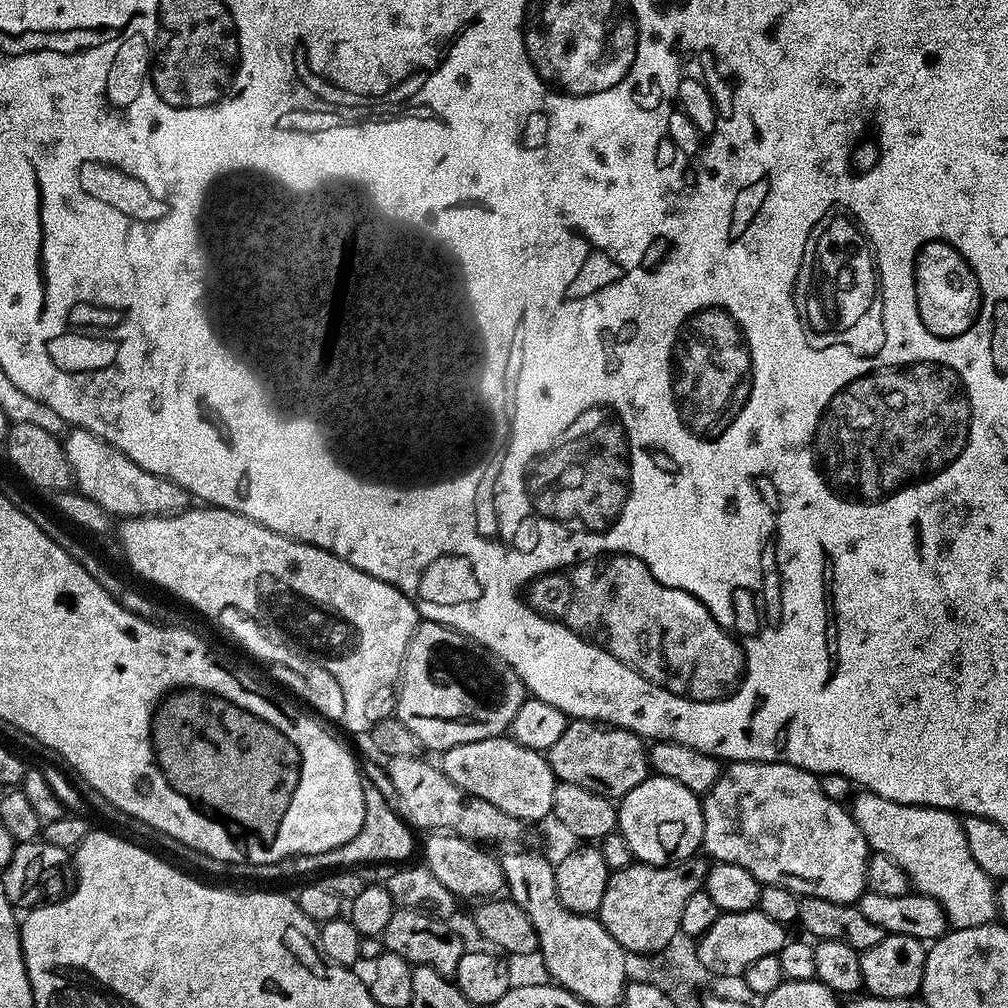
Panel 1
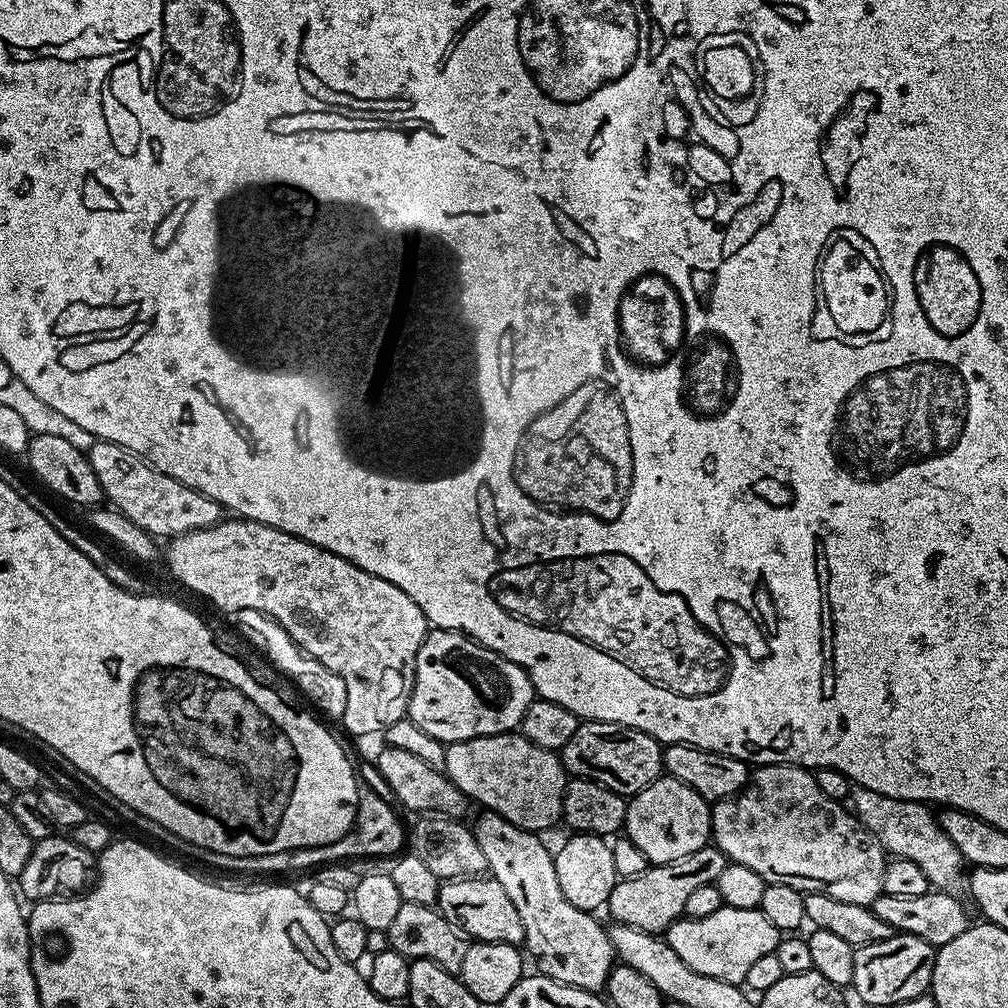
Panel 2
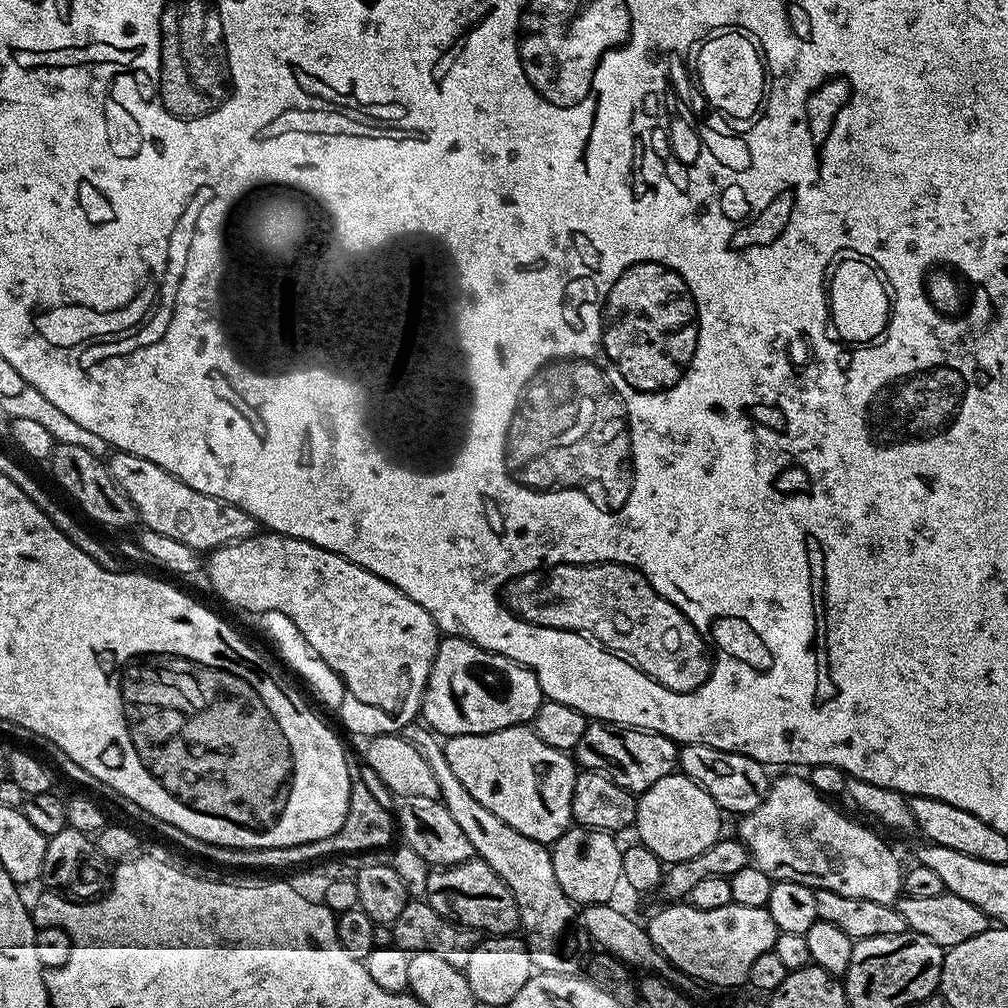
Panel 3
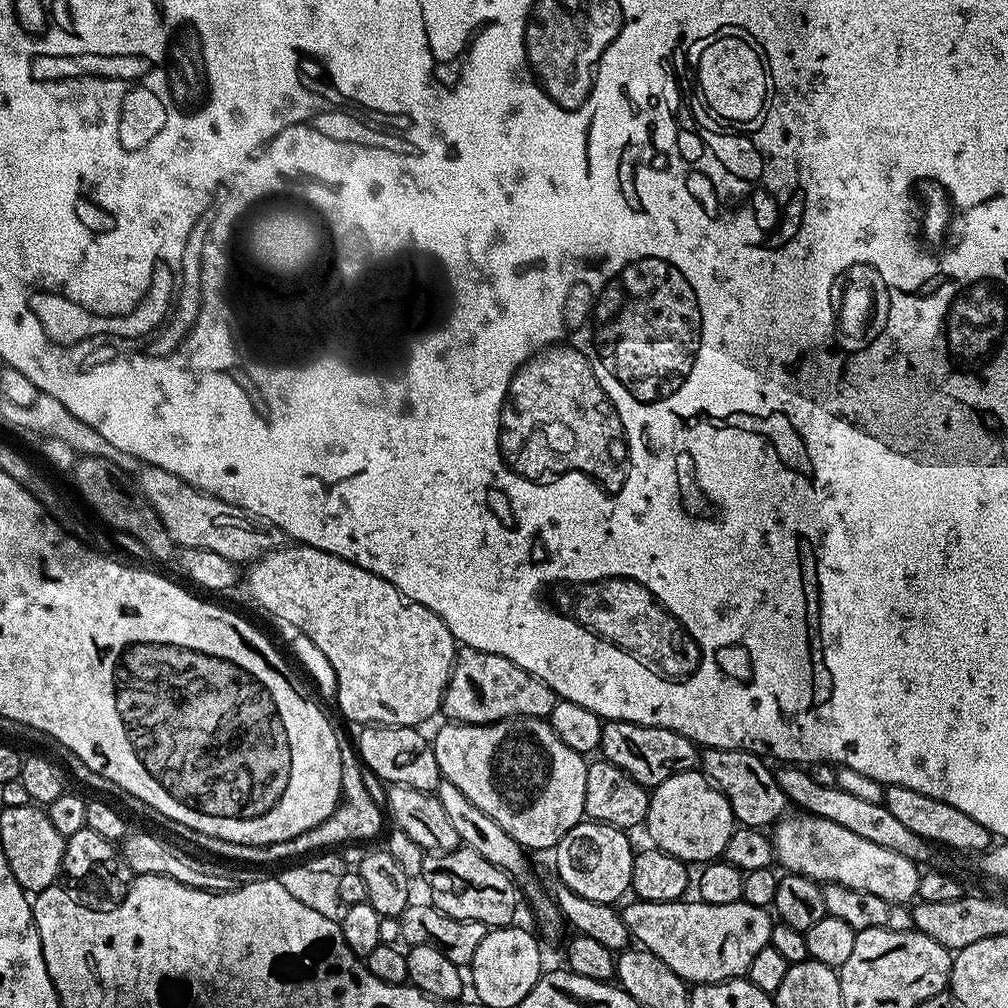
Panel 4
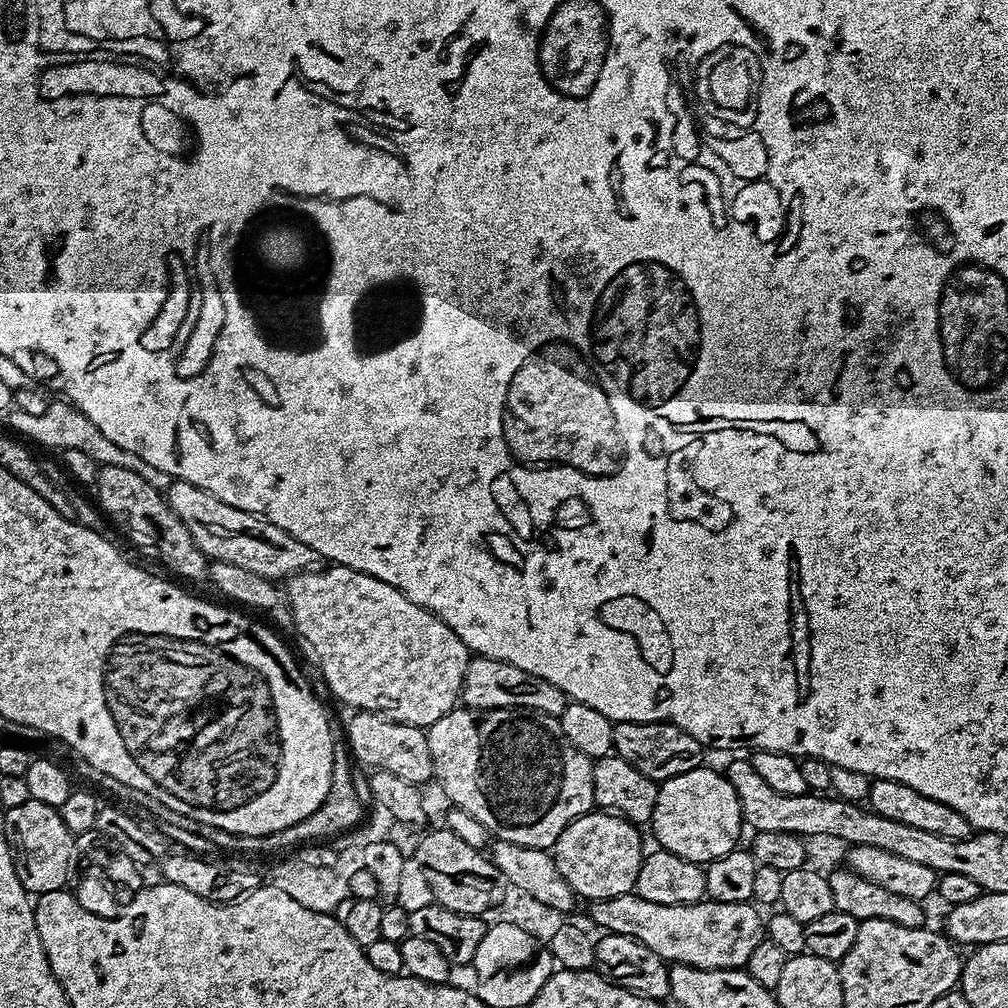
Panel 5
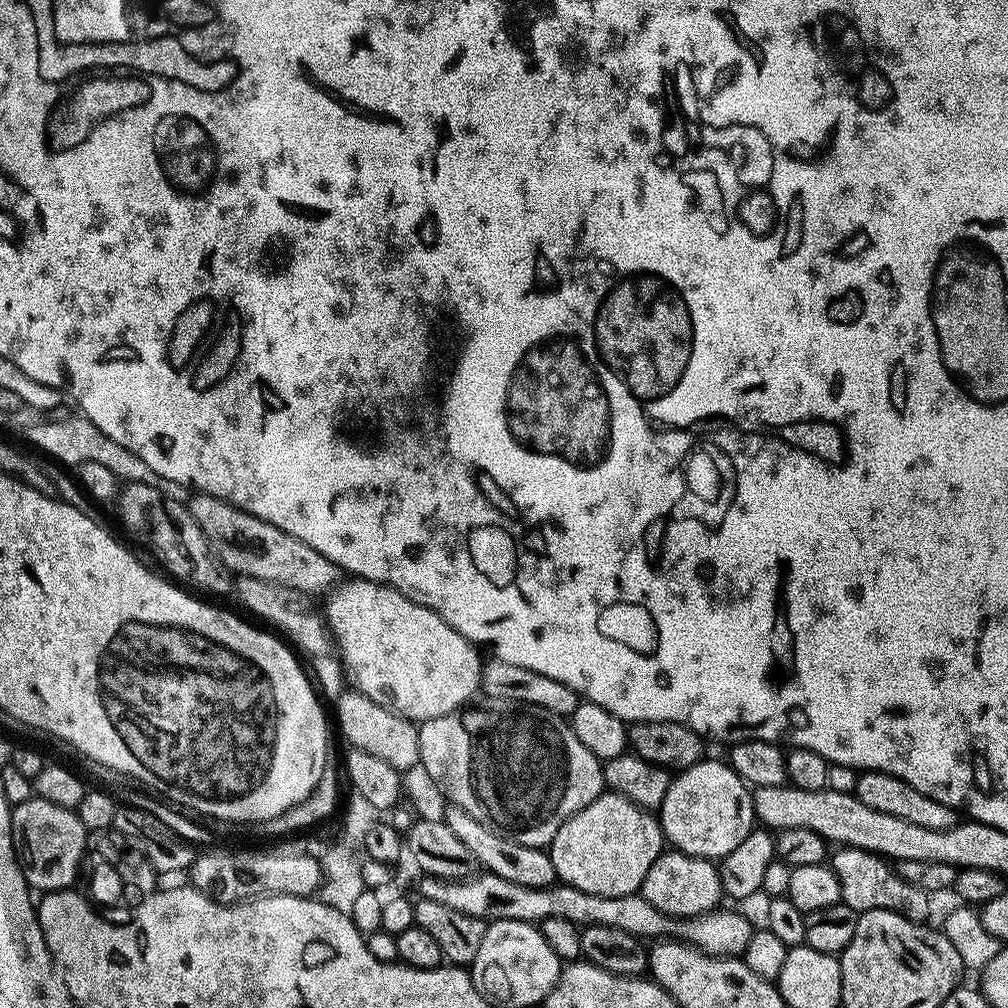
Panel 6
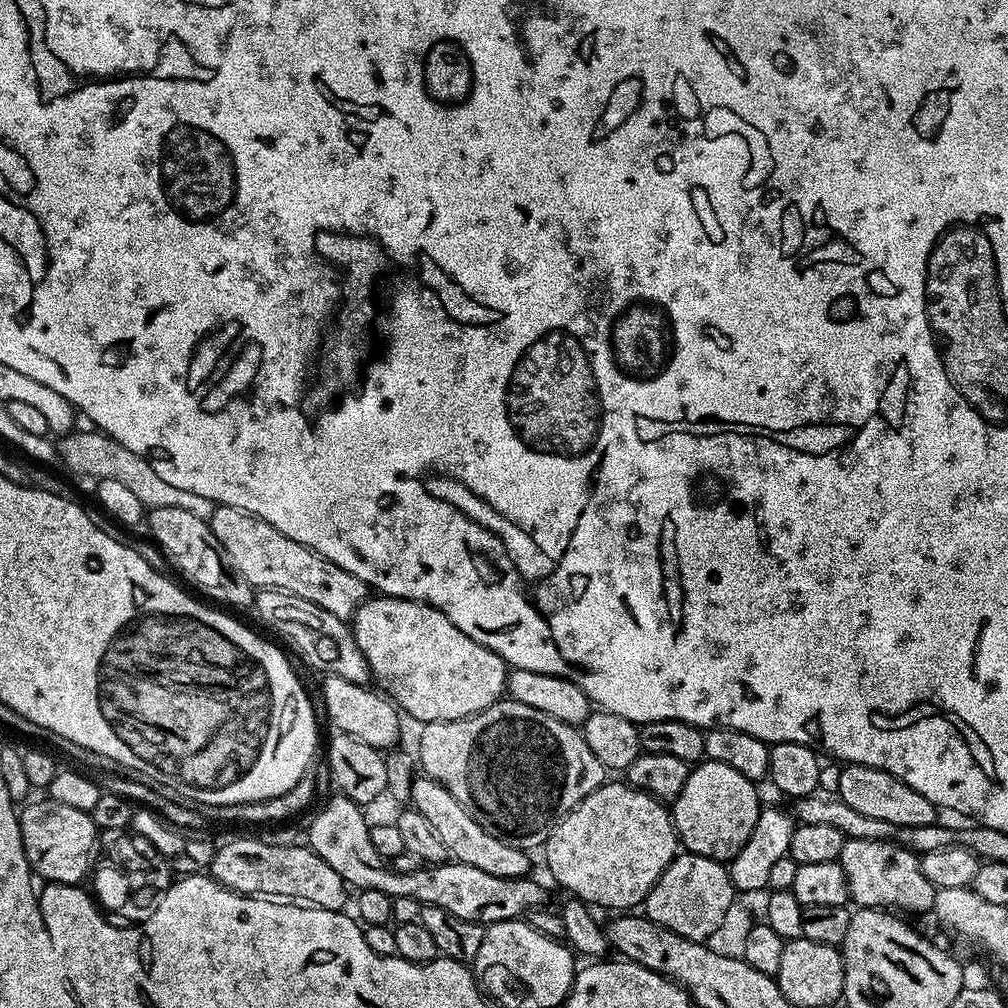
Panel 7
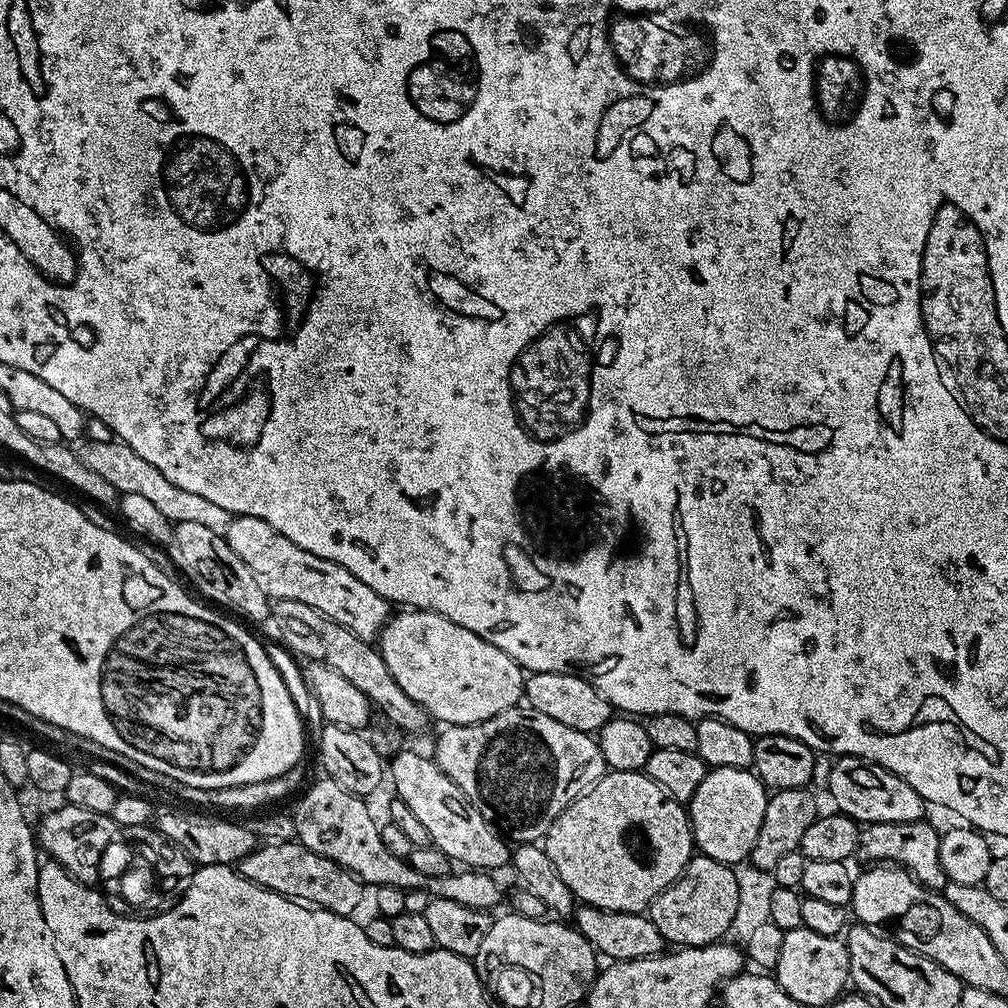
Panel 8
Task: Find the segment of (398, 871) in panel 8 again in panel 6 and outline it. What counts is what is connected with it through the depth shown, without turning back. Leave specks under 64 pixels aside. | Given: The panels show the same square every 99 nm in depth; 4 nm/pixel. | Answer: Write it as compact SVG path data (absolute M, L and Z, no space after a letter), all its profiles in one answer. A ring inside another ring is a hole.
M476 874L462 880L443 880L437 876L424 876L421 879L419 895L430 902L442 902L442 906L450 906L450 910L458 910L462 914L470 914L485 922L494 920L526 920L539 922L546 918L566 918L578 926L610 926L614 930L622 930L637 938L672 937L693 944L699 952L708 956L743 957L746 942L750 942L753 926L743 917L739 910L724 912L717 910L691 920L682 920L662 914L646 902L638 894L630 896L603 896L602 894L586 894L574 886L557 882L548 888L531 888L518 886L518 882L506 882L506 878L498 878L491 874Z

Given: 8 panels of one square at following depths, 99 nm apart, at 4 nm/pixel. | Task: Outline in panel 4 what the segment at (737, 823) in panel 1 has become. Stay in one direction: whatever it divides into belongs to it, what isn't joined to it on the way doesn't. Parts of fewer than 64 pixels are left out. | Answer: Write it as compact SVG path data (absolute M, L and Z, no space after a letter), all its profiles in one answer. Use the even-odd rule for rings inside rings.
M795 815L777 820L770 832L775 863L781 864L785 873L805 876L821 885L841 884L850 886L850 890L866 890L866 894L878 894L878 898L895 904L907 905L917 899L921 869L910 858L902 858L902 854L894 854L886 846L877 846L846 830L846 826L838 826L838 822Z

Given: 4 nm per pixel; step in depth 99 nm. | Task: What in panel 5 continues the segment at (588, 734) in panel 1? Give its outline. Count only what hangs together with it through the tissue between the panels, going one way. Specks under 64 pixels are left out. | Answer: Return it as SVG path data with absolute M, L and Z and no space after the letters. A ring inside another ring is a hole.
M621 720L613 723L614 742L612 747L615 755L626 758L634 770L642 770L646 778L663 782L678 774L686 774L690 770L701 767L705 763L705 745L700 744L693 736L686 734L676 724L643 724L642 722L626 722Z

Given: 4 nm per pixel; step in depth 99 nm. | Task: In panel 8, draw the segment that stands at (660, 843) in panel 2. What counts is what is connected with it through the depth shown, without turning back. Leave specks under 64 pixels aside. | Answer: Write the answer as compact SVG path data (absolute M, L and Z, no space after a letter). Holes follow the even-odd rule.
M714 768L702 778L702 786L694 790L694 798L689 800L688 820L692 823L692 843L699 855L709 856L718 862L736 866L739 860L747 861L752 855L754 838L758 838L758 830L762 830L762 818L766 814L769 793L755 771L747 768Z

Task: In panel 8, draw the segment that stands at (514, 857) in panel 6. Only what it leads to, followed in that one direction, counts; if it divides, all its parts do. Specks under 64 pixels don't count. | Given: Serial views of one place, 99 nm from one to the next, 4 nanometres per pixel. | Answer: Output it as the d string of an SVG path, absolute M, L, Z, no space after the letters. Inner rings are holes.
M403 750L390 760L390 784L396 787L395 795L422 822L431 847L442 850L448 859L468 870L496 870L509 863L510 844L493 825L488 823L469 800L464 798L462 790L454 786L437 765L431 755L419 756L416 752Z

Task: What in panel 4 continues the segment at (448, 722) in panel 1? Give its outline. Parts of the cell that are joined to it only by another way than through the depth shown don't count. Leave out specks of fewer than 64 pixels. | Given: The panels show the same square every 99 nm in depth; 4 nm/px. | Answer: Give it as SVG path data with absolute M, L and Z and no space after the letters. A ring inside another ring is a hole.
M461 647L456 665L444 691L442 712L457 724L493 724L511 716L539 716L547 718L554 710L558 697L548 685L537 680L514 662L498 654L477 648Z

